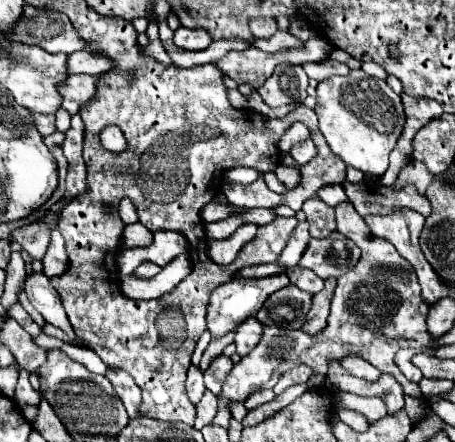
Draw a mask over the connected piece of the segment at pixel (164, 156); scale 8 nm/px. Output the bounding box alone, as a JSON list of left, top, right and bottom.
[52,56,318,426]

